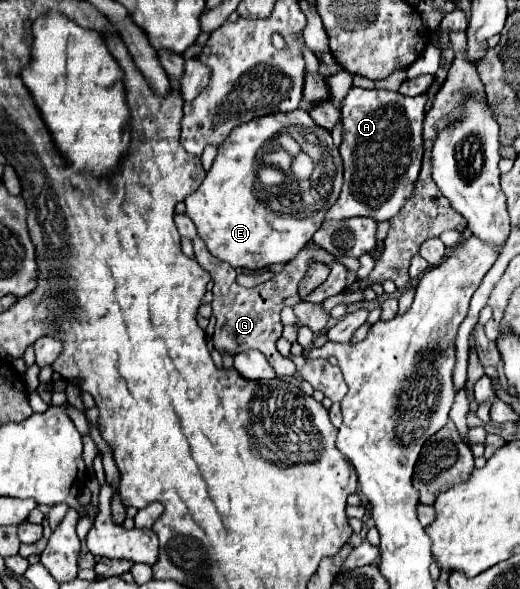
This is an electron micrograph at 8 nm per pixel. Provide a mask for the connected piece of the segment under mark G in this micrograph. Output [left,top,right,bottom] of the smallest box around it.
[193,238,347,377]

